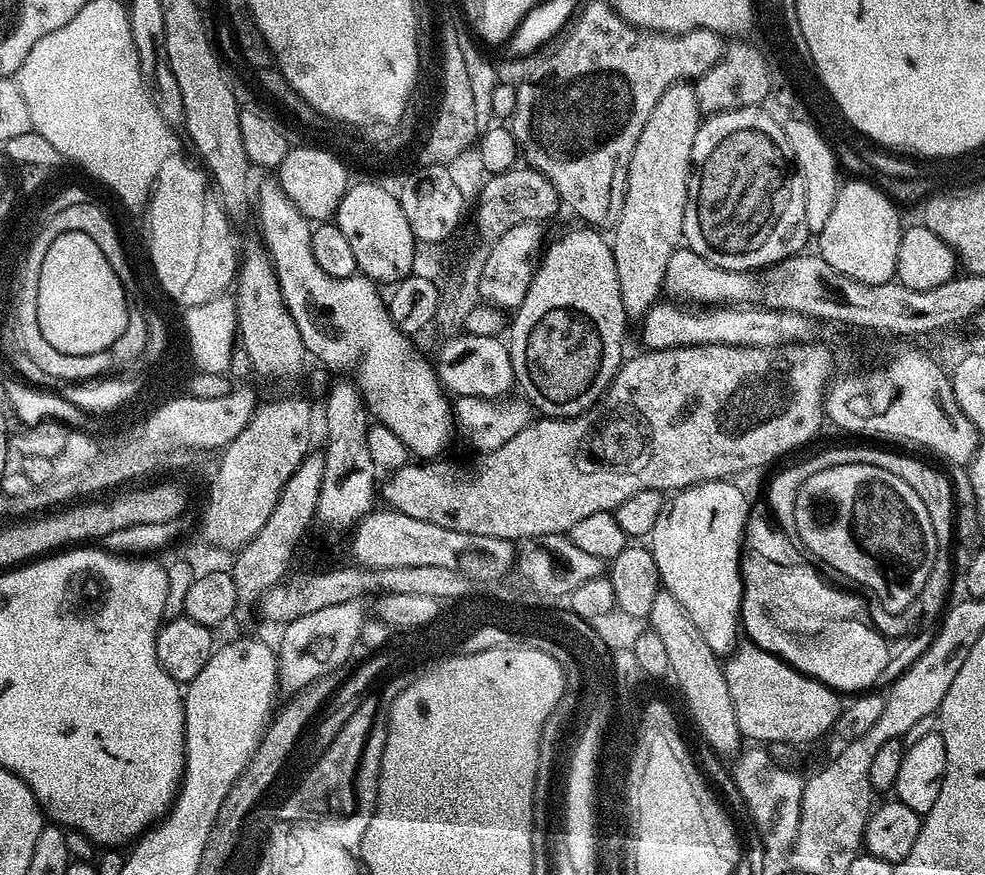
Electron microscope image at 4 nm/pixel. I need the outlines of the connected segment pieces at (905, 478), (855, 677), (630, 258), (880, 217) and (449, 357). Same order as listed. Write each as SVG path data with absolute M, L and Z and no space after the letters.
M864 442L856 443L860 444L840 444L837 448L824 448L821 452L816 452L813 456L808 456L805 460L800 460L797 464L782 469L769 482L766 507L772 519L780 525L786 534L786 538L790 538L790 542L794 542L794 546L799 552L807 553L808 547L806 542L802 542L802 538L798 534L798 526L794 522L796 491L802 486L802 482L806 482L806 478L810 478L810 474L814 474L823 468L842 466L843 464L869 464L870 466L878 466L882 470L890 470L890 474L902 478L902 482L906 482L906 486L910 486L910 490L914 490L914 494L918 494L918 498L922 498L922 500L949 500L953 496L949 477L945 473L943 476L938 469L931 468L926 461L919 460L916 456L907 456L904 452L887 452L884 448L867 448L864 445L867 443Z
M756 592L742 594L740 618L743 631L745 633L748 631L747 639L751 643L780 657L784 663L791 664L804 675L821 680L827 688L834 688L841 694L860 694L865 690L875 689L877 687L875 684L881 683L883 671L886 670L886 666L889 666L894 653L892 648L888 649L889 641L885 633L858 618L844 618L840 622L834 622L824 634L820 636L810 634L810 638L804 638L804 642L802 638L788 636L780 630L762 628L762 624L766 624L762 616L764 610L768 608L768 602L780 596L782 594L778 596L764 596L764 594L758 596Z
M685 81L672 84L655 103L632 148L622 214L612 230L614 238L610 242L618 271L619 293L629 319L641 319L657 303L666 266L683 241L694 136L701 119L695 87Z
M852 178L841 183L840 193L834 202L834 211L826 226L818 234L820 248L818 255L834 270L854 278L858 282L884 284L896 274L898 242L902 231L900 216L896 213L897 205L888 193L867 184L864 178Z
M452 334L434 355L434 371L441 385L453 397L481 396L487 400L504 398L513 391L516 375L510 362L507 343L499 335Z

